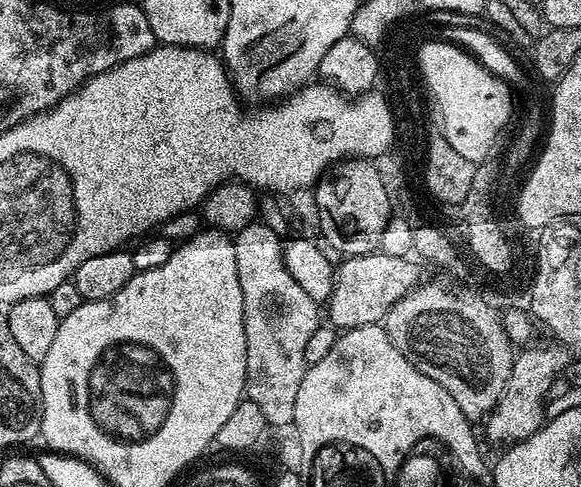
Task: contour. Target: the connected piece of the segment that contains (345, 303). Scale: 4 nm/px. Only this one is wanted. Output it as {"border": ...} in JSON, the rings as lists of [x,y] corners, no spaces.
{"border":[[[382,253],[373,255],[353,255],[342,260],[343,264],[338,264],[333,278],[335,284],[331,290],[331,297],[325,304],[325,315],[329,318],[330,326],[336,329],[350,329],[352,327],[364,327],[374,323],[382,324],[388,313],[420,282],[419,275],[415,272],[415,267],[410,263],[410,258],[401,256],[389,256]]]}

